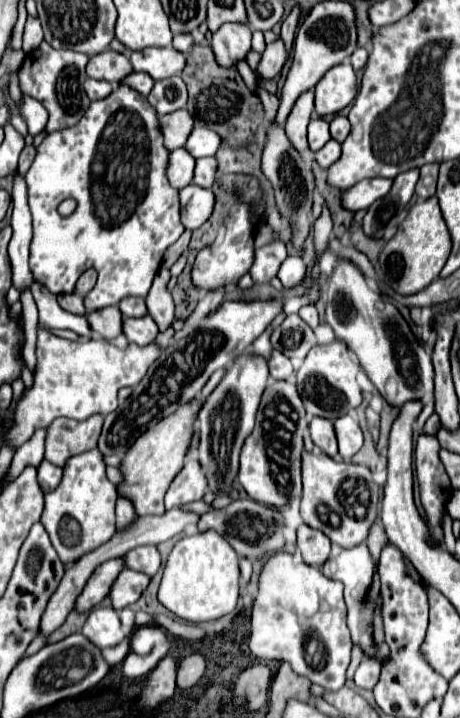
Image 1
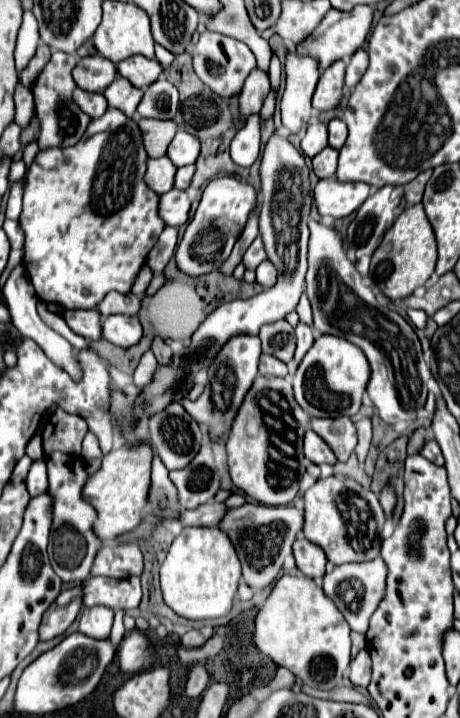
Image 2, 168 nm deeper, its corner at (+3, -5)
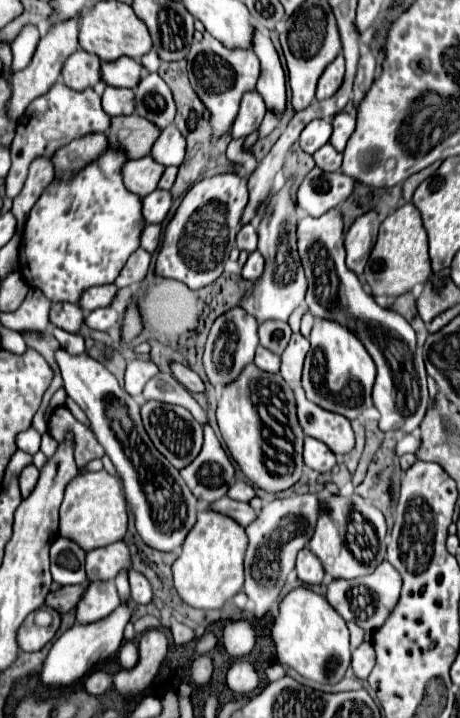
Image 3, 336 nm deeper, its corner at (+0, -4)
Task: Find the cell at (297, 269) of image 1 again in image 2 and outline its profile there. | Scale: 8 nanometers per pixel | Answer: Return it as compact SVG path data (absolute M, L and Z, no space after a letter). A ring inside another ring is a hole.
M263 261L263 263L259 263L259 267L255 269L255 277L257 277L257 283L267 289L267 287L271 287L271 285L277 281L277 271L275 271L275 267L271 265L271 261Z

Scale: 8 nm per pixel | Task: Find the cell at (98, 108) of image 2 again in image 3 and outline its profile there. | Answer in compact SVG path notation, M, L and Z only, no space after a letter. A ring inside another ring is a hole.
M56 82L46 94L38 96L24 112L24 116L18 120L16 138L10 146L12 154L12 168L6 178L6 194L14 198L26 180L28 166L36 156L52 156L58 146L64 146L72 138L88 132L108 132L110 130L110 116L102 110L100 94L94 88L86 88L82 92L68 88L64 82Z

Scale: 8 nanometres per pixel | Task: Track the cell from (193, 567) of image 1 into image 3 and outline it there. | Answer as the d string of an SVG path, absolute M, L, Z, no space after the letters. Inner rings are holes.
M198 512L196 524L188 532L178 560L172 564L174 588L182 602L200 610L220 610L232 600L244 584L244 550L246 534L238 522L218 512Z

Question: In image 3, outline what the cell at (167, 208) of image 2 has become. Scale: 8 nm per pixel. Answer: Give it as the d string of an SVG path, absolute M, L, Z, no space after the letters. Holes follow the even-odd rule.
M154 190L154 194L148 194L144 198L142 214L150 224L164 222L170 210L172 210L172 194L168 190Z

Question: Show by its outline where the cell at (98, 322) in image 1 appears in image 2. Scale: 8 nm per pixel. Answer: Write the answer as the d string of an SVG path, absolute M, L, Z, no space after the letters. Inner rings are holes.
M97 309L85 311L65 311L63 313L65 323L71 327L71 331L75 331L77 335L85 337L85 339L101 339L101 315Z

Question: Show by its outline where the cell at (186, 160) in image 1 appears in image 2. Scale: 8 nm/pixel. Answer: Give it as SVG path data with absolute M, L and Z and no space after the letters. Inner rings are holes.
M167 157L147 159L145 183L147 183L147 187L151 187L151 191L155 191L157 195L163 195L165 191L173 189L175 171L177 171L177 167Z

